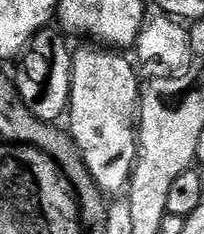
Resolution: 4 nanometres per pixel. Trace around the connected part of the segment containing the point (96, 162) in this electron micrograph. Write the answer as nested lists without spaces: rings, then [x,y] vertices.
[[[102,46],[79,47],[72,56],[71,101],[68,130],[90,169],[95,183],[107,196],[127,190],[136,163],[141,84],[133,65],[117,50]]]

